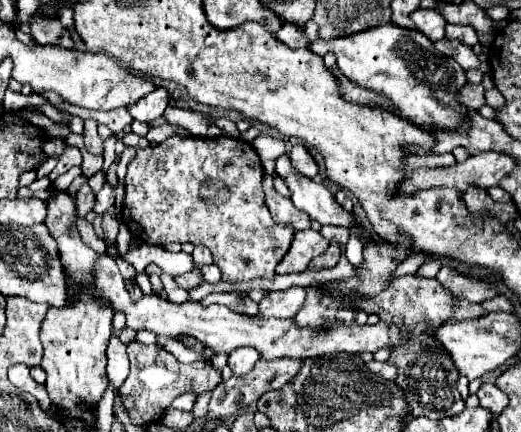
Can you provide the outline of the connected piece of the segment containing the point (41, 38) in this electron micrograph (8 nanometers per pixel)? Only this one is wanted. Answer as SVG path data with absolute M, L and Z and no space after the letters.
M34 16L30 28L32 28L32 38L40 46L58 44L58 46L64 46L64 48L74 48L70 32L60 24L60 20L44 20L42 16L40 18Z

